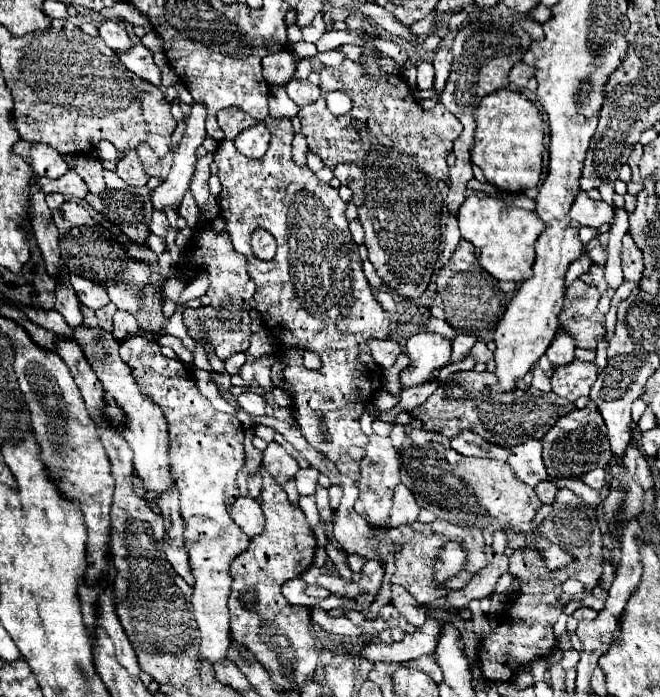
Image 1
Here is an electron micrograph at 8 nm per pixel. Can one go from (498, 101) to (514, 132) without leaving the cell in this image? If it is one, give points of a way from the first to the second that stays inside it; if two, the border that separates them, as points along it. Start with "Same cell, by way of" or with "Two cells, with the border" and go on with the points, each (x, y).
Same cell, by way of (514, 113)

